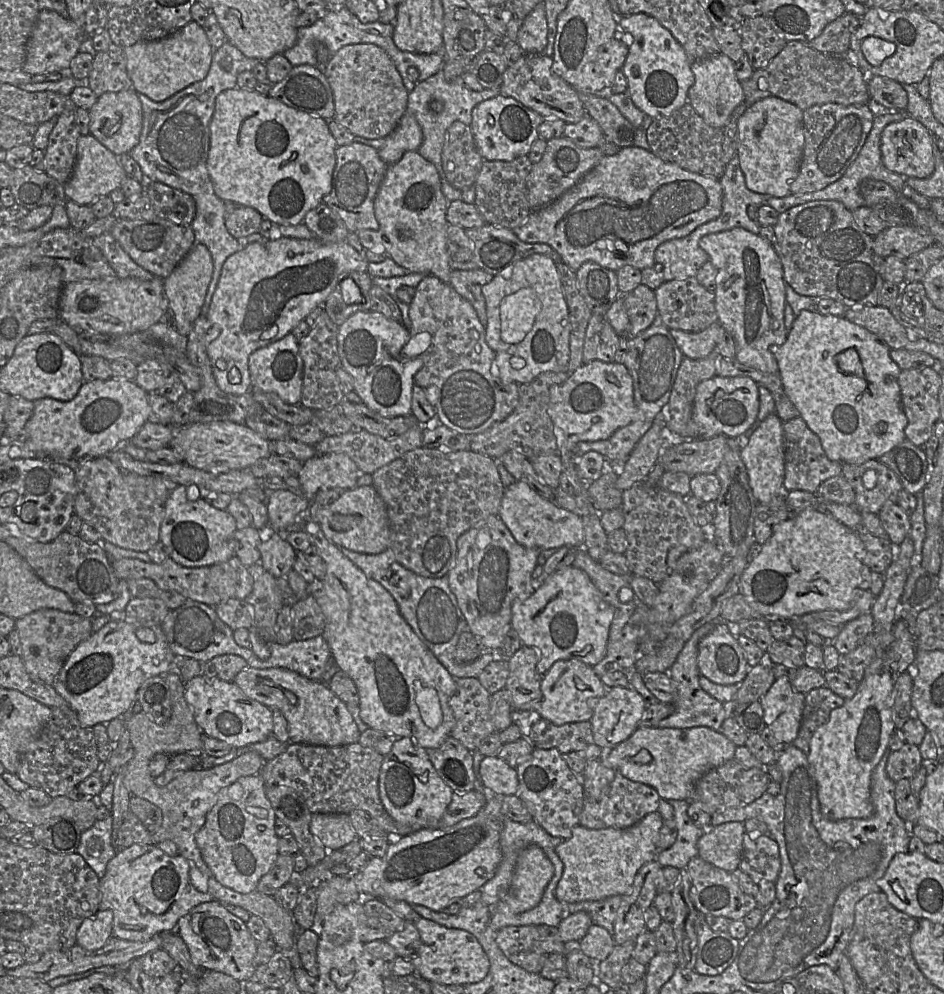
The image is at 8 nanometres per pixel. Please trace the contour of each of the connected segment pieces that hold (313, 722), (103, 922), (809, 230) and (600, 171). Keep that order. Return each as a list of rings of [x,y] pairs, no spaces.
[[[246,667],[234,678],[233,683],[243,693],[272,710],[279,710],[288,720],[290,743],[321,746],[344,746],[357,743],[360,731],[344,703],[326,683],[310,680],[284,668],[258,669]]]
[[[98,910],[79,926],[76,933],[76,944],[87,950],[98,950],[112,937],[112,928],[112,911]]]
[[[815,200],[794,206],[779,214],[773,228],[775,238],[772,246],[781,260],[784,281],[795,292],[815,298],[829,297],[846,307],[879,306],[878,295],[884,283],[881,275],[884,258],[874,252],[874,237],[860,229],[852,211],[842,203],[834,200]]]
[[[631,146],[620,149],[614,155],[604,156],[600,162],[586,175],[584,175],[572,188],[563,193],[551,204],[539,210],[532,211],[528,219],[521,226],[513,229],[512,231],[514,231],[515,235],[523,242],[543,243],[549,245],[561,256],[563,262],[575,272],[587,261],[595,262],[600,266],[613,271],[617,271],[621,267],[627,265],[643,270],[645,268],[653,267],[656,263],[654,254],[660,244],[671,239],[685,237],[694,231],[698,226],[718,218],[722,211],[722,197],[723,191],[719,179],[690,172],[676,164],[665,162],[654,155],[651,151]]]

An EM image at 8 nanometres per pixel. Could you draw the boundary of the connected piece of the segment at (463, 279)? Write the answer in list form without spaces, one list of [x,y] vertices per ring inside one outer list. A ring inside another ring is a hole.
[[[478,268],[474,270],[451,270],[449,278],[449,283],[456,292],[474,307],[484,328],[487,323],[487,315],[482,287],[489,283],[493,277],[494,275]]]

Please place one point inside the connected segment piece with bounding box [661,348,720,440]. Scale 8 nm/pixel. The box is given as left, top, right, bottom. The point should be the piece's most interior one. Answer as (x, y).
(677, 412)

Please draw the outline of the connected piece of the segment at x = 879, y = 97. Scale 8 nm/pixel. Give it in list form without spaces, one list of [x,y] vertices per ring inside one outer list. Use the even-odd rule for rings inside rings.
[[[869,76],[868,91],[871,100],[880,105],[896,109],[891,113],[905,111],[908,105],[908,94],[902,84],[883,76]]]

